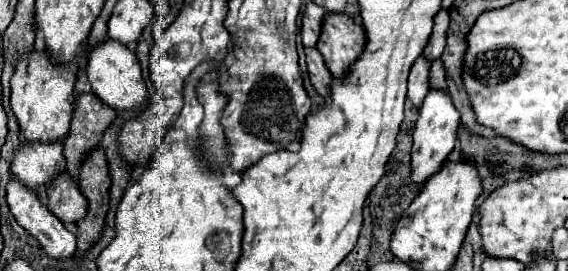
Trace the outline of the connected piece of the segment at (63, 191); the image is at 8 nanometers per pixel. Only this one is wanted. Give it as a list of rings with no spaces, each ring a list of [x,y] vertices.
[[[62,173],[58,179],[46,185],[46,205],[48,209],[64,223],[78,223],[88,213],[88,201],[82,195],[80,187]]]

